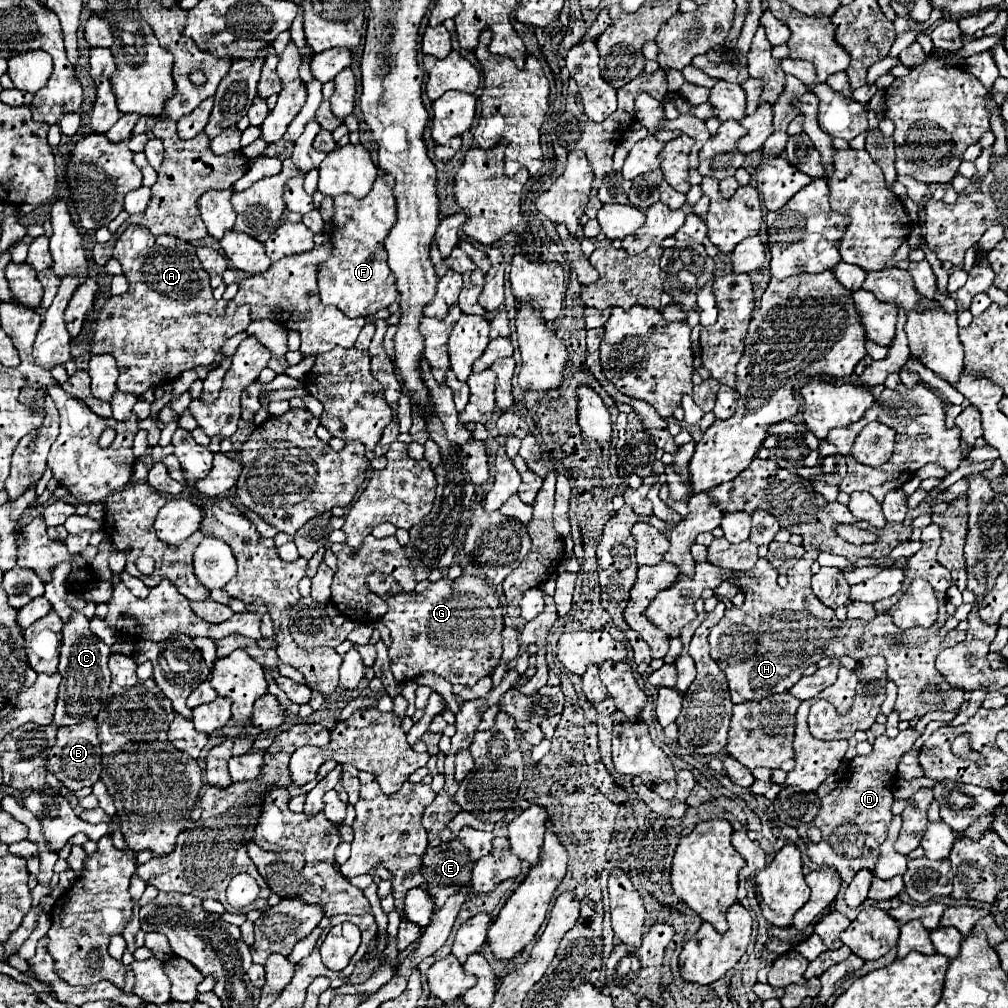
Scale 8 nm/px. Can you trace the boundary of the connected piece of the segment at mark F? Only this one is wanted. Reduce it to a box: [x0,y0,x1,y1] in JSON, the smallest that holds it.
[319,175,397,317]

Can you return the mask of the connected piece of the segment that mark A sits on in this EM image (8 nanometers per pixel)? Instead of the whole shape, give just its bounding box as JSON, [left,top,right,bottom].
[91,227,251,395]

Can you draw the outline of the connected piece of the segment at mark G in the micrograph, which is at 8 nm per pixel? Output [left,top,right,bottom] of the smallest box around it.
[369,573,503,687]

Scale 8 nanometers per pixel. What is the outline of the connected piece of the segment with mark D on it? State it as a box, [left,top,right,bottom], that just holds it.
[807,727,920,883]

